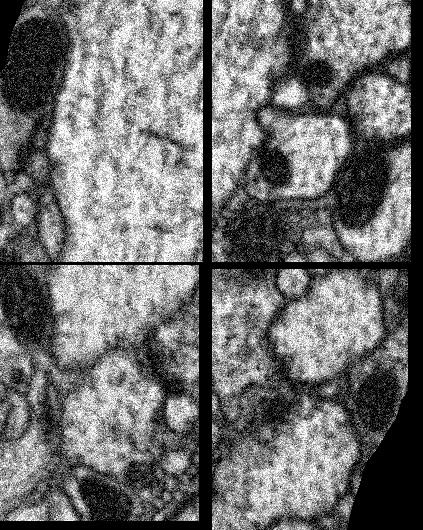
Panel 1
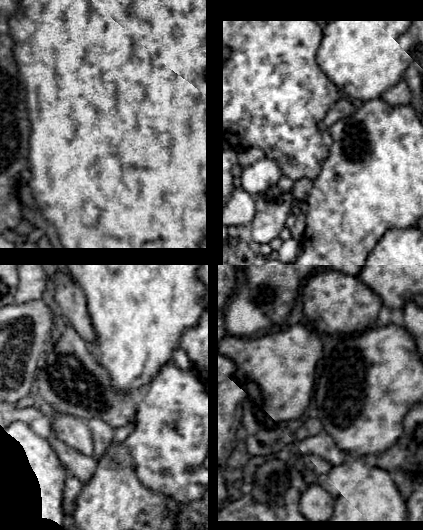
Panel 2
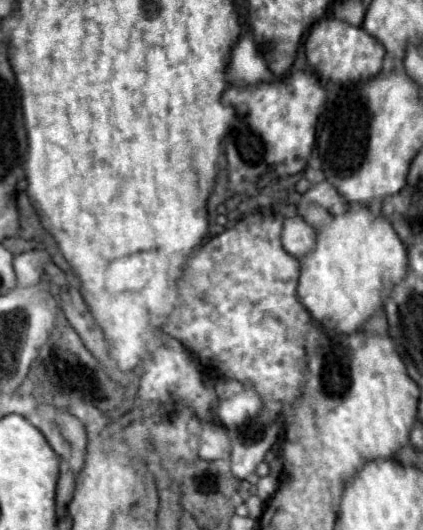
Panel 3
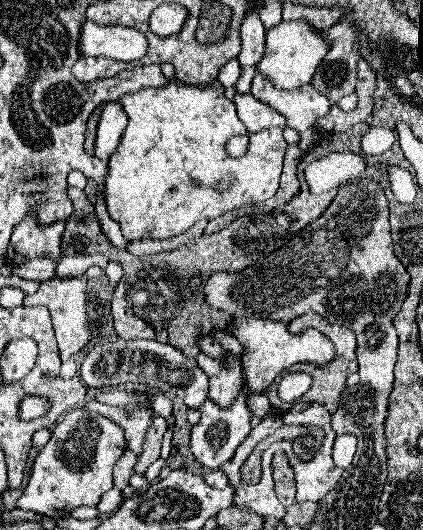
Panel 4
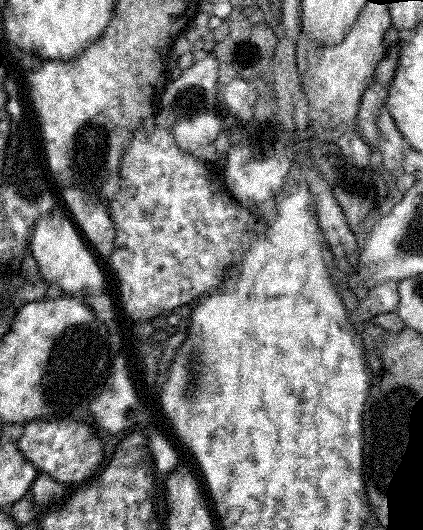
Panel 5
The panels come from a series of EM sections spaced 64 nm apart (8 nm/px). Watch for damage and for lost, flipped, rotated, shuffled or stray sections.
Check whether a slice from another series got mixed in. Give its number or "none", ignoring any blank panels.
4

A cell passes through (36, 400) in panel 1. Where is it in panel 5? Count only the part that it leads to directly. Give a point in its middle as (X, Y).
(355, 150)

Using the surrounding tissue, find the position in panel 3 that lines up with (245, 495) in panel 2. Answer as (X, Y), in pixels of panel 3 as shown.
(229, 230)

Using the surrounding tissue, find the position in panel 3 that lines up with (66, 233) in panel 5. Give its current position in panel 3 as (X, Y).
(373, 263)

